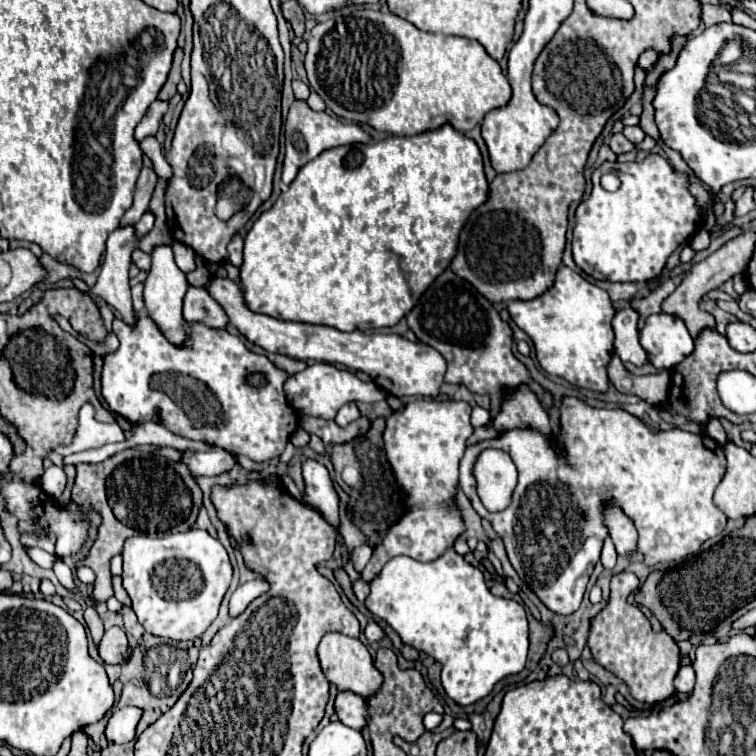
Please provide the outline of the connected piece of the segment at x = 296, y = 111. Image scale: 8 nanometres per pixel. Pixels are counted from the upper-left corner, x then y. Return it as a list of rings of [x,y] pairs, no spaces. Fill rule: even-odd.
[[[293,100],[283,128],[285,128],[285,162],[283,162],[283,182],[285,184],[291,184],[299,168],[305,166],[309,160],[317,158],[323,150],[343,146],[343,144],[369,142],[369,136],[357,124],[341,122],[337,116],[329,116],[327,112],[315,112],[307,106],[305,100]]]

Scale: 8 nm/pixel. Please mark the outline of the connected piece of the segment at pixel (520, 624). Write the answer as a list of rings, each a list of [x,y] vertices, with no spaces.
[[[447,548],[433,562],[419,562],[407,556],[391,558],[383,570],[369,582],[371,592],[365,600],[369,612],[385,620],[403,642],[415,646],[419,652],[433,656],[443,664],[443,688],[459,706],[471,706],[491,694],[493,686],[505,676],[519,674],[527,662],[529,650],[529,624],[525,610],[515,600],[493,596],[485,584],[479,568],[465,562],[453,548]]]

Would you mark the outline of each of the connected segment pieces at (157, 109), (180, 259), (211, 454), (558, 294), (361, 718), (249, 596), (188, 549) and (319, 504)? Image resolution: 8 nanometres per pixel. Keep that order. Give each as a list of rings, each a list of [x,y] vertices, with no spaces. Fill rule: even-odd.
[[[155,100],[155,102],[149,106],[147,114],[143,116],[143,120],[137,124],[137,128],[135,128],[135,140],[141,142],[141,140],[147,138],[147,136],[155,136],[165,112],[167,112],[167,102]]]
[[[173,242],[173,254],[175,254],[175,262],[183,272],[191,272],[195,270],[195,252],[181,244],[181,242]]]
[[[217,446],[215,450],[209,450],[209,452],[185,450],[181,462],[189,468],[193,478],[199,478],[199,476],[219,476],[221,472],[229,472],[233,468],[235,456]],[[191,468],[197,468],[197,470],[191,470]]]
[[[561,264],[551,290],[533,300],[513,300],[507,310],[513,322],[531,336],[537,360],[547,374],[559,376],[579,388],[603,392],[599,388],[609,384],[607,364],[613,356],[611,320],[615,316],[615,308],[605,290]]]
[[[339,692],[335,700],[335,712],[343,724],[355,730],[367,728],[367,722],[369,722],[367,702],[361,696],[351,694],[351,692]]]
[[[255,578],[255,580],[251,580],[251,582],[241,584],[241,586],[233,592],[233,596],[231,596],[231,600],[229,600],[229,616],[231,616],[231,618],[239,616],[257,596],[265,594],[267,590],[269,590],[269,584],[267,584],[263,578]]]
[[[207,530],[165,532],[159,536],[135,534],[125,540],[123,546],[123,588],[127,590],[133,610],[143,628],[155,636],[169,640],[193,640],[199,638],[211,622],[217,618],[221,600],[231,584],[233,568],[223,544]]]
[[[307,458],[303,462],[303,484],[303,502],[315,506],[331,526],[339,528],[339,494],[333,486],[329,470],[321,462]]]

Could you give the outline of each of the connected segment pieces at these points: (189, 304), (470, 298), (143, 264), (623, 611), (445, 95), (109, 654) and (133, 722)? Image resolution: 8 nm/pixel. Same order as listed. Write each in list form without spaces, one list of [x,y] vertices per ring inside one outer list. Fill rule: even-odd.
[[[189,286],[185,294],[183,314],[189,322],[199,322],[211,328],[225,328],[229,324],[227,312],[223,310],[223,306],[219,306],[219,302],[215,302],[215,298],[211,298],[205,286]]]
[[[445,270],[437,280],[423,292],[415,308],[405,316],[409,330],[419,342],[435,348],[447,360],[445,382],[463,384],[473,394],[487,394],[491,398],[491,420],[485,424],[493,428],[493,420],[503,402],[511,398],[519,386],[527,386],[543,404],[543,408],[553,408],[553,396],[545,392],[527,372],[527,368],[513,356],[513,330],[501,320],[493,304],[481,296],[469,282]]]
[[[139,248],[133,252],[131,262],[133,262],[139,270],[145,270],[145,272],[151,268],[151,256],[149,256],[149,254],[145,254],[145,252],[143,252],[143,250],[139,250]]]
[[[625,570],[619,574],[613,574],[611,600],[605,606],[605,610],[601,610],[593,618],[587,644],[591,648],[595,662],[599,666],[603,666],[605,670],[613,672],[617,678],[621,678],[627,684],[629,694],[635,700],[647,702],[647,704],[657,704],[675,692],[673,678],[679,670],[681,652],[679,652],[679,646],[673,642],[673,638],[667,632],[663,632],[663,630],[653,632],[647,616],[637,606],[627,604],[627,596],[637,586],[639,586],[639,582],[637,582],[635,574],[625,572]]]
[[[353,6],[343,8],[333,18],[317,24],[307,40],[309,50],[305,54],[305,70],[311,88],[323,98],[327,108],[337,116],[369,124],[371,128],[395,136],[415,136],[425,130],[433,130],[451,122],[455,130],[467,132],[475,128],[489,110],[501,108],[511,98],[511,86],[501,72],[497,60],[493,60],[477,40],[461,36],[439,36],[423,32],[411,22],[375,10],[357,10]]]
[[[121,628],[105,630],[99,642],[99,656],[105,664],[121,664],[127,650],[127,636]]]
[[[125,706],[125,708],[113,708],[111,720],[107,724],[107,740],[115,742],[115,744],[127,744],[135,738],[135,730],[137,724],[143,716],[143,710],[135,708],[135,706]]]

